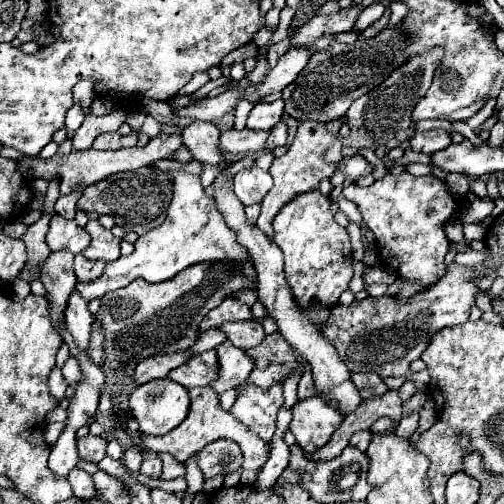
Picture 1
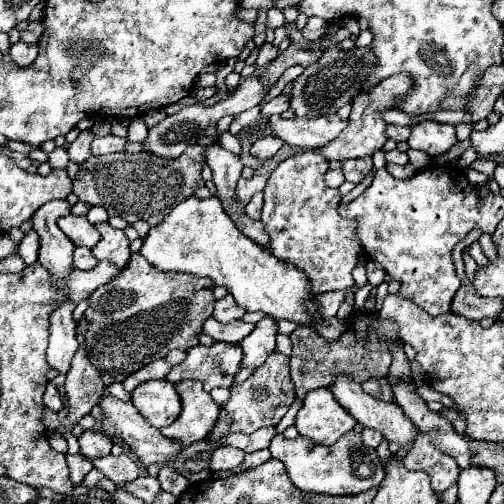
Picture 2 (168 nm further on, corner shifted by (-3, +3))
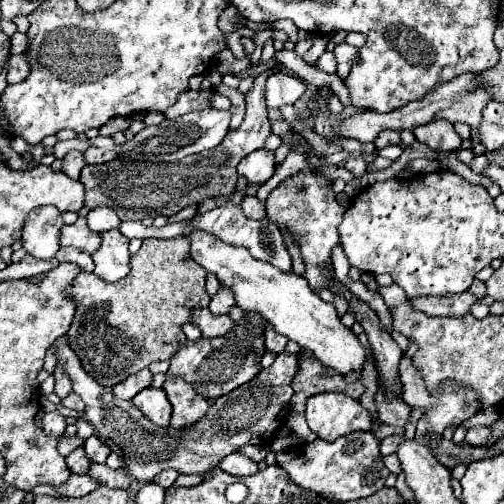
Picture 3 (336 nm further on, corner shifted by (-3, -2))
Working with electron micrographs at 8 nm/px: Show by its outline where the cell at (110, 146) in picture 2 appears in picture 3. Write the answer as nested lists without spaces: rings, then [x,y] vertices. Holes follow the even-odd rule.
[[[90,146],[84,152],[86,164],[106,164],[106,162],[110,162],[114,158],[116,158],[116,152],[114,150],[106,150],[106,148],[94,148],[94,146]]]

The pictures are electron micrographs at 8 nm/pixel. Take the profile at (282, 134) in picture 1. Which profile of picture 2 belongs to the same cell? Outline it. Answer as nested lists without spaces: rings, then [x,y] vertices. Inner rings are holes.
[[[262,137],[258,139],[252,147],[250,147],[250,153],[260,157],[260,159],[268,159],[272,155],[276,155],[276,151],[284,145],[284,141],[280,141],[278,137]]]

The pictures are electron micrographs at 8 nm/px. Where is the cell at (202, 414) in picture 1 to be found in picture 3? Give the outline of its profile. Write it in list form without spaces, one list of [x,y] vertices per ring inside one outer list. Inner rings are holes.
[[[168,376],[164,382],[164,392],[168,394],[168,400],[172,404],[172,428],[182,428],[182,426],[192,426],[198,422],[206,410],[208,410],[208,400],[202,398],[190,384],[186,384],[182,378]]]

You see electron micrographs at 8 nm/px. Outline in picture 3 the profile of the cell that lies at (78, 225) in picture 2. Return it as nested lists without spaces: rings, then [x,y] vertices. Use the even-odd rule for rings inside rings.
[[[78,218],[74,224],[70,226],[62,226],[62,234],[60,234],[60,246],[74,246],[78,250],[84,250],[86,254],[94,254],[100,248],[100,234],[92,232],[86,226],[86,218]]]

